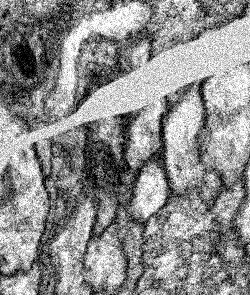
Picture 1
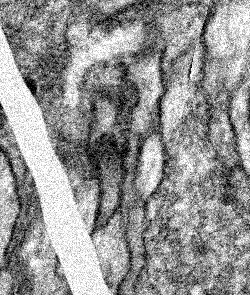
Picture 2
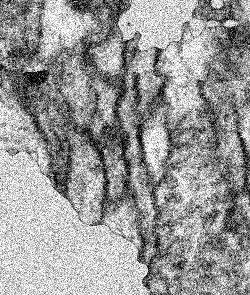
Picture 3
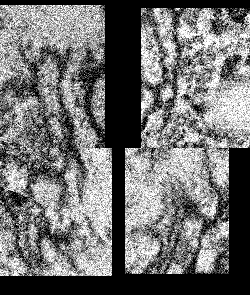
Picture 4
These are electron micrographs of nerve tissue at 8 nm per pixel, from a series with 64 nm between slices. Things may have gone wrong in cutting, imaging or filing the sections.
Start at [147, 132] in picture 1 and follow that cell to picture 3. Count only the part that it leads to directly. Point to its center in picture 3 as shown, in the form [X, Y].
[109, 58]

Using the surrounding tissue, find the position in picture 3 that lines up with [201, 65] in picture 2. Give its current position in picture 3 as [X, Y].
[201, 91]

